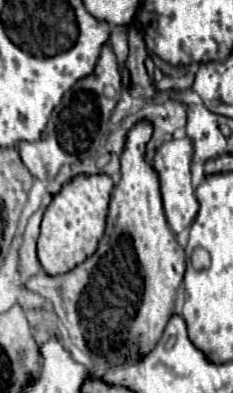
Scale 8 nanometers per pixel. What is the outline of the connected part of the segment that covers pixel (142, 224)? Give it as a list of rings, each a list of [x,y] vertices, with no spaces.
[[[150,120],[136,122],[126,136],[124,152],[120,156],[120,180],[112,190],[106,232],[98,244],[98,250],[66,274],[48,276],[46,272],[40,272],[38,276],[28,280],[28,288],[32,292],[40,294],[42,298],[48,298],[54,304],[58,318],[70,332],[70,340],[82,354],[90,358],[92,368],[96,372],[104,372],[108,366],[122,364],[134,350],[138,354],[146,354],[156,346],[168,318],[174,312],[176,290],[184,278],[184,250],[176,242],[176,234],[170,230],[168,220],[164,216],[158,174],[144,158],[146,144],[150,138]]]

